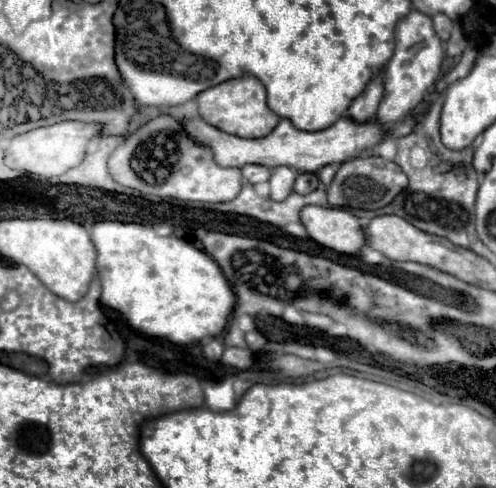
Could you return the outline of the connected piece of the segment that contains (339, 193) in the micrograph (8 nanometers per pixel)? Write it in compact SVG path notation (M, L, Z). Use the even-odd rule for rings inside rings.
M379 156L355 158L355 160L341 164L333 182L327 188L327 200L331 206L349 206L349 208L373 210L373 208L387 206L405 186L407 186L407 176L403 174L403 170L395 162L383 160Z

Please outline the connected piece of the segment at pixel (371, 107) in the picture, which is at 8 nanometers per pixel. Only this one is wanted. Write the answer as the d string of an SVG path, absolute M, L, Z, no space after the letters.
M377 76L375 80L371 80L371 84L363 90L361 96L357 96L353 100L353 104L347 110L347 118L365 124L375 116L375 108L379 106L379 100L383 96L383 80L381 76Z

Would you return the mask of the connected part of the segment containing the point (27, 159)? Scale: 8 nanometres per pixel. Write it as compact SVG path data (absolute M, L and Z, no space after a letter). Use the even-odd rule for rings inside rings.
M59 122L45 128L35 128L25 134L19 134L9 140L5 148L5 164L21 174L35 174L35 176L61 176L69 168L81 164L87 148L87 140L99 134L99 124L83 124L83 122Z

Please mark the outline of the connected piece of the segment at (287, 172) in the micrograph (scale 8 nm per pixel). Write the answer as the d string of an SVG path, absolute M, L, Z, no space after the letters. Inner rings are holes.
M279 166L271 172L269 178L269 186L271 186L271 198L273 200L285 200L291 190L293 190L293 182L295 182L297 170L287 168L287 166Z

